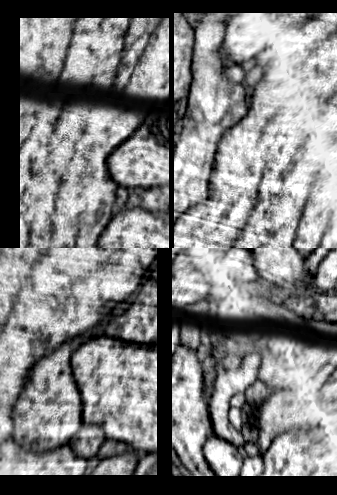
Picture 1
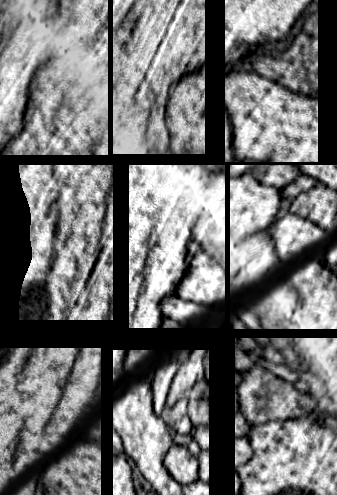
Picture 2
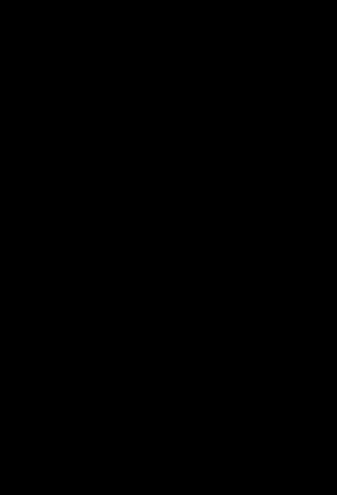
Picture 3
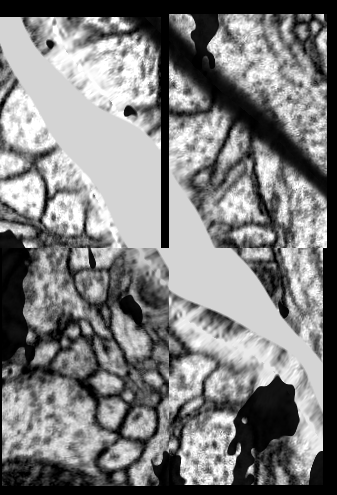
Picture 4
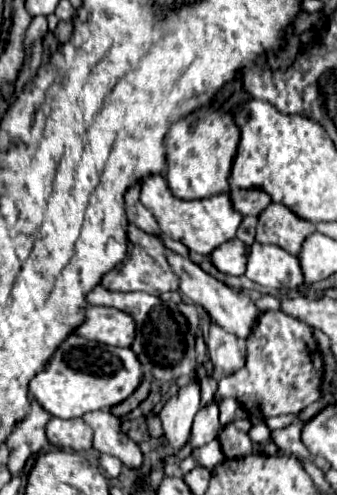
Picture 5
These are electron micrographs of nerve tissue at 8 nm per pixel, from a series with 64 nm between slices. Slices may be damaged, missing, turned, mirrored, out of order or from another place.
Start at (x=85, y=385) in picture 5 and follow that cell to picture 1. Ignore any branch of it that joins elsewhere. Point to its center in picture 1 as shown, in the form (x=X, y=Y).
(x=160, y=155)

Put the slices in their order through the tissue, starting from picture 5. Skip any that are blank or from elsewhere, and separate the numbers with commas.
5, 4, 2, 1

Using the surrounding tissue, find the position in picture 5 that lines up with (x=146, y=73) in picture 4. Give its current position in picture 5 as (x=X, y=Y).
(x=251, y=152)

